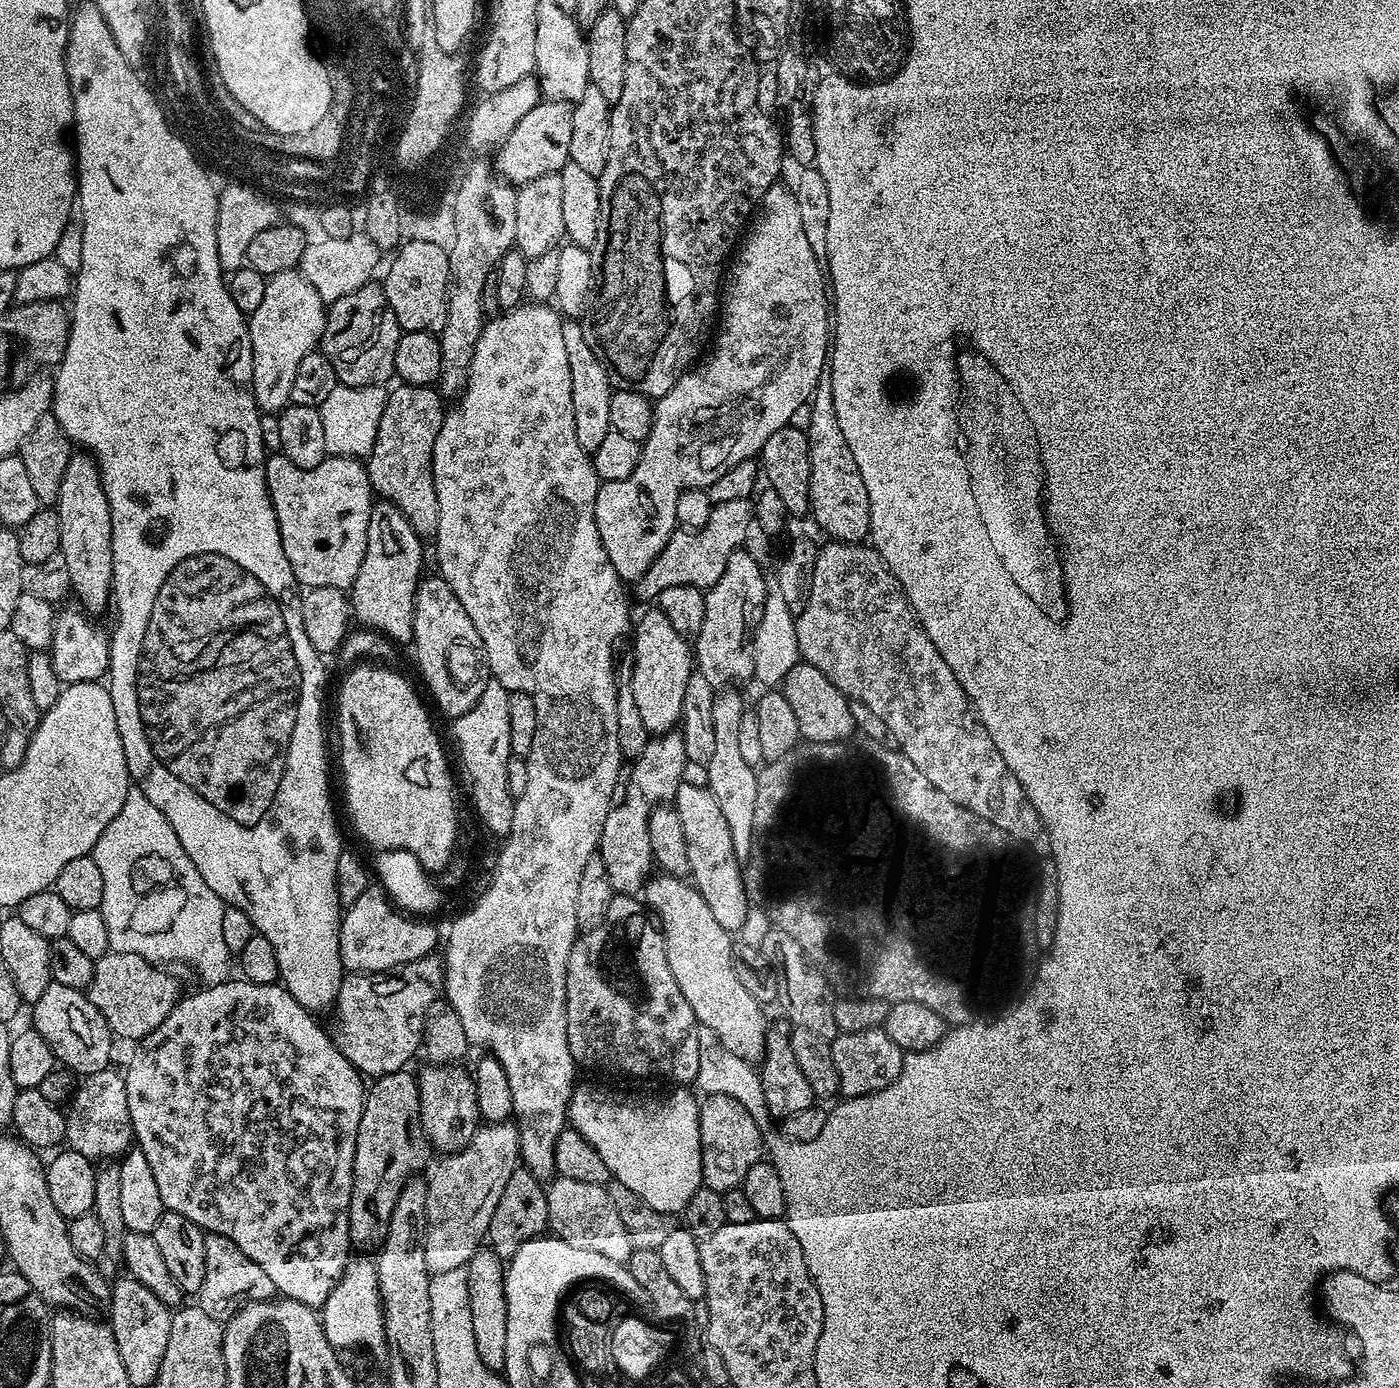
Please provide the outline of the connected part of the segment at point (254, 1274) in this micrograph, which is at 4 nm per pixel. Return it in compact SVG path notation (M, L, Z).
M213 1232L205 1235L206 1242L206 1278L202 1278L202 1290L198 1293L198 1307L206 1310L206 1314L217 1318L233 1316L244 1307L246 1302L253 1300L270 1300L277 1295L274 1282L270 1282L266 1270L258 1266L230 1238Z

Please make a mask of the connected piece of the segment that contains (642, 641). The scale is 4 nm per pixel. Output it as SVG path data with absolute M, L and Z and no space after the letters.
M652 606L649 612L644 612L640 616L640 621L635 621L636 637L632 640L632 689L634 690L634 702L638 706L638 714L642 714L642 722L650 734L663 734L671 732L680 723L682 714L682 697L686 695L686 682L690 674L694 671L694 652L689 641L678 630L674 630L674 625L670 623L670 618L662 614L659 607Z

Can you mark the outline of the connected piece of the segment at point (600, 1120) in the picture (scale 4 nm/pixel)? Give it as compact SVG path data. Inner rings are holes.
M684 1086L677 1087L676 1092L669 1094L665 1100L659 1100L656 1096L628 1096L625 1100L619 1100L616 1096L607 1096L604 1092L595 1092L592 1088L577 1087L573 1091L570 1102L568 1103L568 1124L578 1130L578 1134L582 1134L582 1138L586 1138L586 1142L590 1142L590 1146L594 1146L594 1150L598 1150L598 1158L602 1158L602 1162L606 1162L606 1166L610 1170L612 1179L622 1182L622 1186L626 1186L629 1190L634 1190L634 1194L638 1194L638 1198L642 1198L642 1202L649 1204L654 1210L666 1212L669 1214L683 1213L686 1202L690 1202L690 1198L694 1198L694 1194L702 1187L702 1150L700 1149L700 1106L697 1097L692 1097L688 1093L689 1089Z

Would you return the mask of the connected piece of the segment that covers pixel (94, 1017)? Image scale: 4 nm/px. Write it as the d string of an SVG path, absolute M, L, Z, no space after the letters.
M54 982L46 986L42 998L31 1005L30 1012L31 1027L42 1034L42 1038L46 1038L50 1050L61 1065L65 1064L66 1067L80 1072L81 1077L109 1067L111 1060L108 1059L112 1056L114 1037L106 1018L102 1018L98 1006L94 1006L94 1002L90 1002L84 992Z

